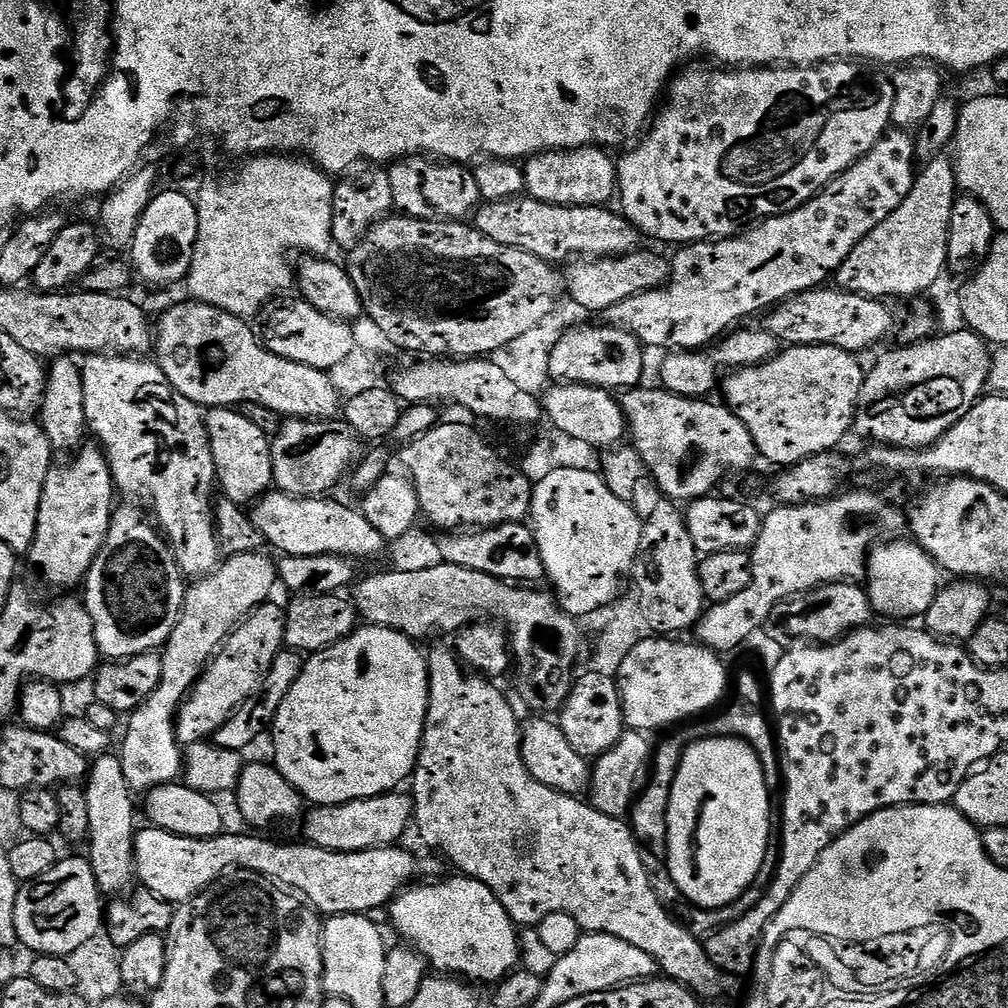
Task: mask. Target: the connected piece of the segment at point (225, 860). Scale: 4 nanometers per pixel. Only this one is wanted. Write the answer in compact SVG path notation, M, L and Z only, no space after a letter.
M141 827L136 833L136 876L139 883L141 880L144 883L141 885L159 900L179 906L204 892L220 876L236 869L247 870L276 881L281 888L291 890L311 904L321 917L327 918L346 914L372 914L375 908L383 904L384 907L391 905L417 878L436 878L441 875L439 859L419 860L414 853L407 852L404 846L335 852L307 842L283 844L280 840L267 840L264 834L228 835L199 840L161 828Z

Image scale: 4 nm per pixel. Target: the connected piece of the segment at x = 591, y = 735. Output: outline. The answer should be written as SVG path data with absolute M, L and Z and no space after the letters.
M591 670L585 672L584 677L581 675L573 683L572 692L558 713L558 723L562 734L566 734L566 742L570 742L578 754L586 758L598 758L624 737L624 707L617 677L606 677Z

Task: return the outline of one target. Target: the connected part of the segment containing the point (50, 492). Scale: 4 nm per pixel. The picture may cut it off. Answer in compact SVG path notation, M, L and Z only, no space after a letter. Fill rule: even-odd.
M85 443L71 457L69 464L53 467L49 472L42 490L42 506L38 510L38 530L34 534L32 549L26 554L29 560L50 583L56 588L72 588L83 585L94 558L102 550L106 542L106 534L112 525L114 503L112 499L118 496L118 489L112 482L112 471L103 448L95 443Z

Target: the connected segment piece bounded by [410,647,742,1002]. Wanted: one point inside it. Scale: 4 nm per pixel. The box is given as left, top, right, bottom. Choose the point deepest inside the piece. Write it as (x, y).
(539, 851)

